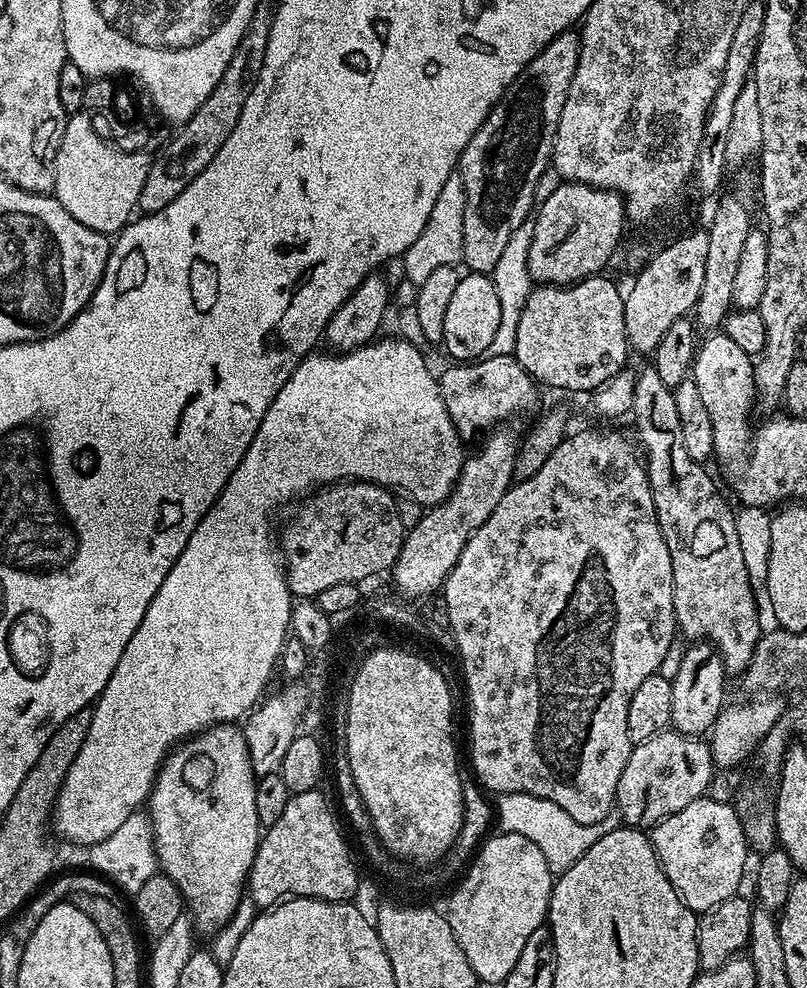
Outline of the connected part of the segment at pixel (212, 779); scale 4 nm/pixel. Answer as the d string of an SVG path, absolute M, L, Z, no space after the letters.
M215 724L213 728L207 728L205 732L197 732L196 735L188 737L187 740L176 745L169 752L168 757L160 765L160 773L156 776L156 781L152 787L152 792L146 801L146 815L152 826L152 845L156 847L156 858L158 868L163 875L169 876L178 886L178 890L185 898L187 907L190 909L192 923L195 931L208 932L214 934L234 914L234 910L240 905L240 901L245 899L246 885L248 883L248 871L252 869L252 863L256 857L256 851L260 845L262 829L258 822L258 810L254 810L254 790L258 775L251 766L250 754L247 752L246 738L243 727L231 724Z

